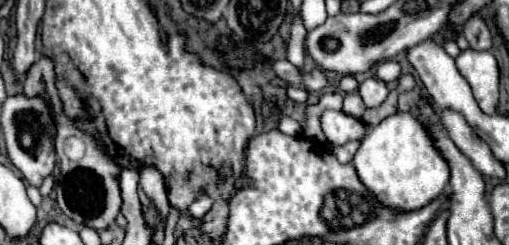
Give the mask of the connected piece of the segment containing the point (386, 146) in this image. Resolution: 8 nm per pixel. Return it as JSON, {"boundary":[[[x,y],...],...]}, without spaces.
{"boundary":[[[398,111],[372,127],[362,139],[352,163],[360,181],[376,195],[378,201],[404,211],[428,205],[446,189],[450,179],[450,167],[446,165],[446,159],[442,153],[438,153],[438,149],[434,149],[434,141],[430,141],[426,125],[422,125],[418,115],[412,111]]]}

